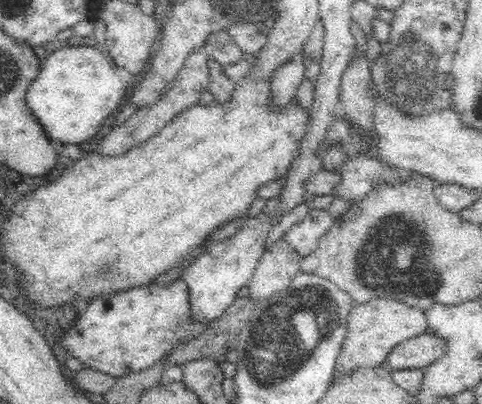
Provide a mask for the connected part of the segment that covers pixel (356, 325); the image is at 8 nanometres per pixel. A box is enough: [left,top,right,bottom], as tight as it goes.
[335,296,427,377]

